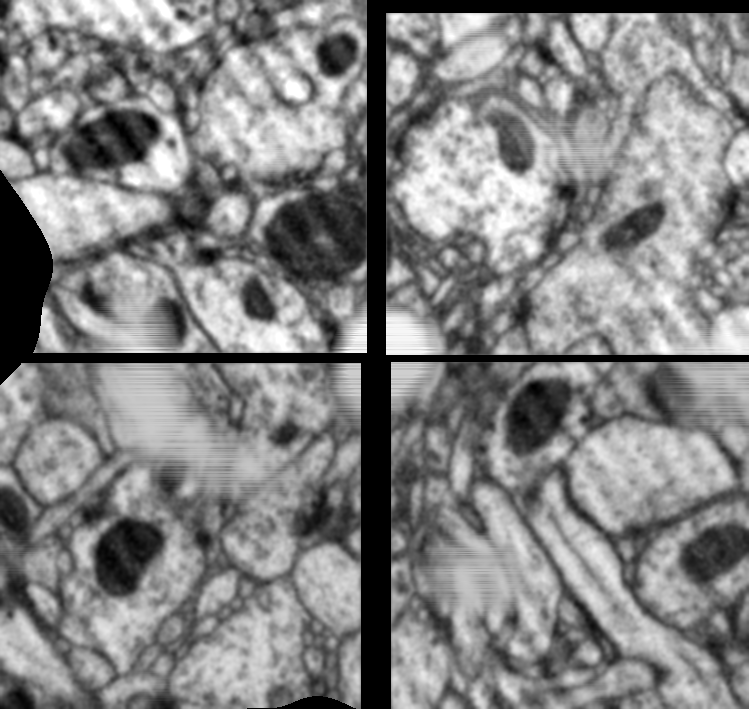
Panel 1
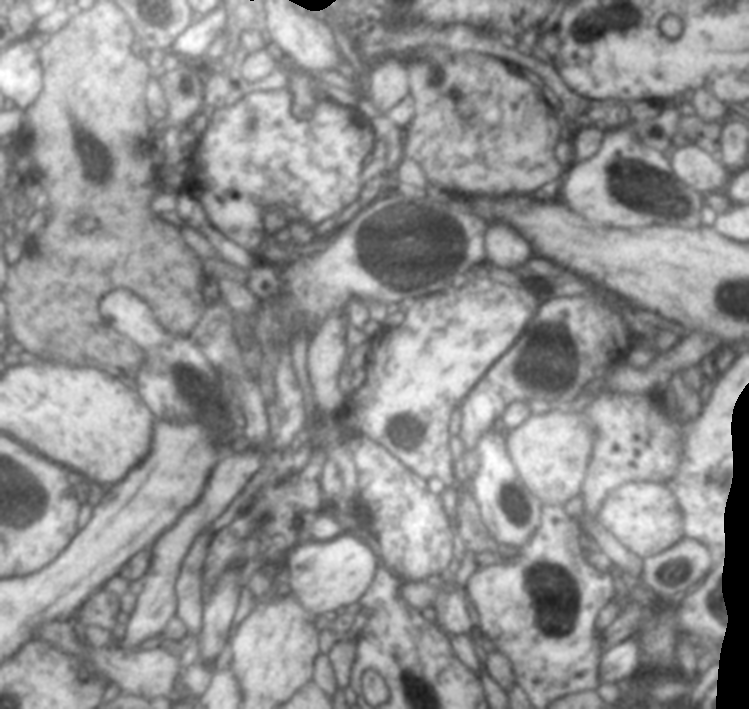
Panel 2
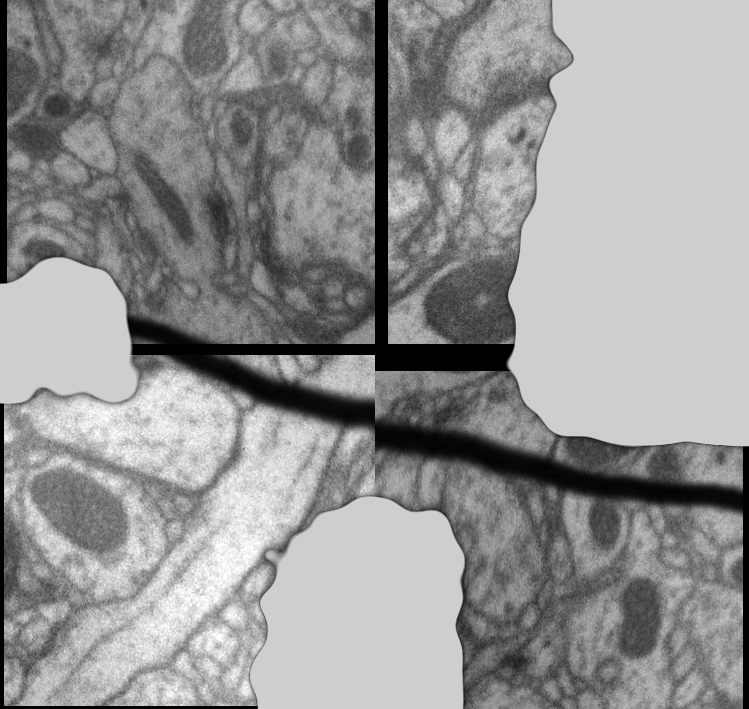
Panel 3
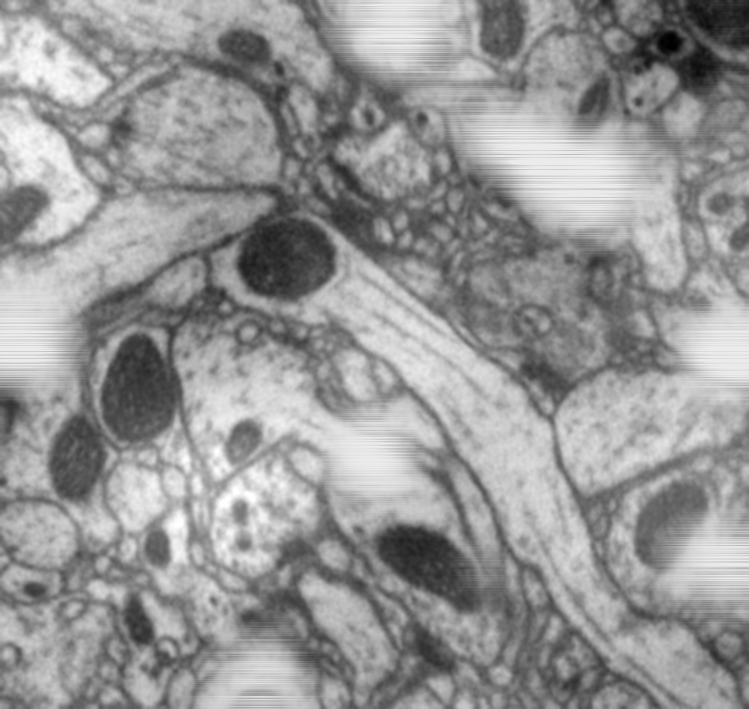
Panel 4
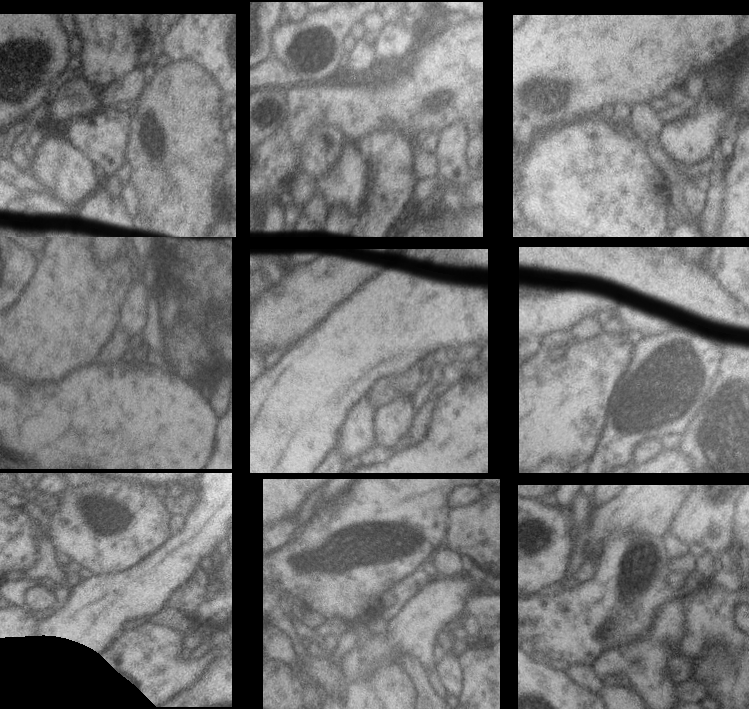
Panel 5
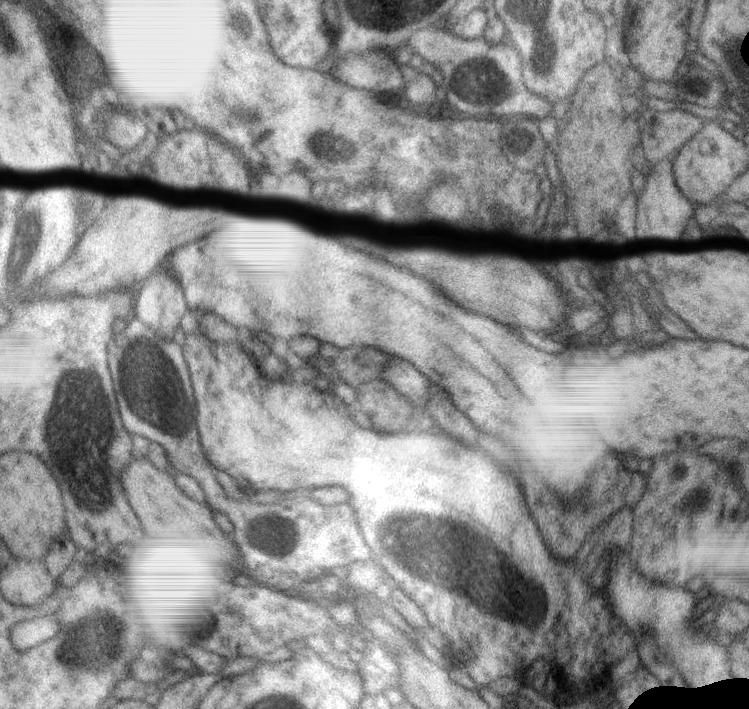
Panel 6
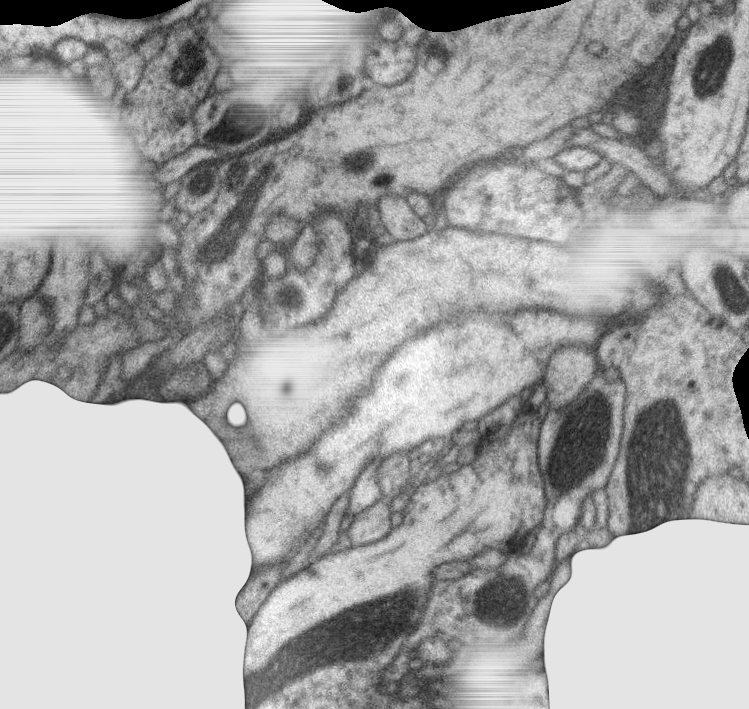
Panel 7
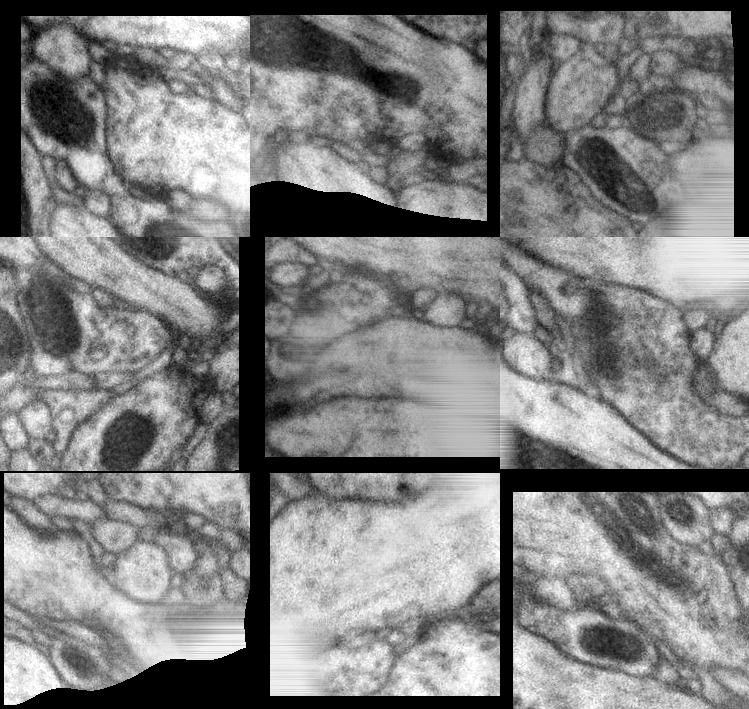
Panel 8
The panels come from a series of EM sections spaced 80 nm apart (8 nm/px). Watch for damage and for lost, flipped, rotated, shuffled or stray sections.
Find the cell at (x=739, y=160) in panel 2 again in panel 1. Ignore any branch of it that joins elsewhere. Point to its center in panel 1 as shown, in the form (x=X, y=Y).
(x=14, y=82)

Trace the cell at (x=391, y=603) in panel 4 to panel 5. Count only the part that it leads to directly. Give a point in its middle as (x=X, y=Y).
(x=404, y=591)

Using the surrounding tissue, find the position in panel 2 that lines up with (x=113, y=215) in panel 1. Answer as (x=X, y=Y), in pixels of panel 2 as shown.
(x=626, y=257)

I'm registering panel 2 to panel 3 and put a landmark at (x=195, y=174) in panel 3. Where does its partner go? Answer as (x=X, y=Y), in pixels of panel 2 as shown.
(x=128, y=113)

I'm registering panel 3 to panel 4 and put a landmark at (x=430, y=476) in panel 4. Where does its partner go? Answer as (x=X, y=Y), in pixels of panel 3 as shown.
(x=371, y=457)

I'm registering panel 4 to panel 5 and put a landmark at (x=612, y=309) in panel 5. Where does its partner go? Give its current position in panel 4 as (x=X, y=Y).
(x=207, y=296)

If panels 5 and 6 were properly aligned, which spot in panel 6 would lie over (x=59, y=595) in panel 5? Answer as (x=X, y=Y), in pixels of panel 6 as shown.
(x=721, y=614)

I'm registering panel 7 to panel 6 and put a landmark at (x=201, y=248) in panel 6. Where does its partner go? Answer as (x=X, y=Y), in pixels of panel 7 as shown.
(x=513, y=325)

